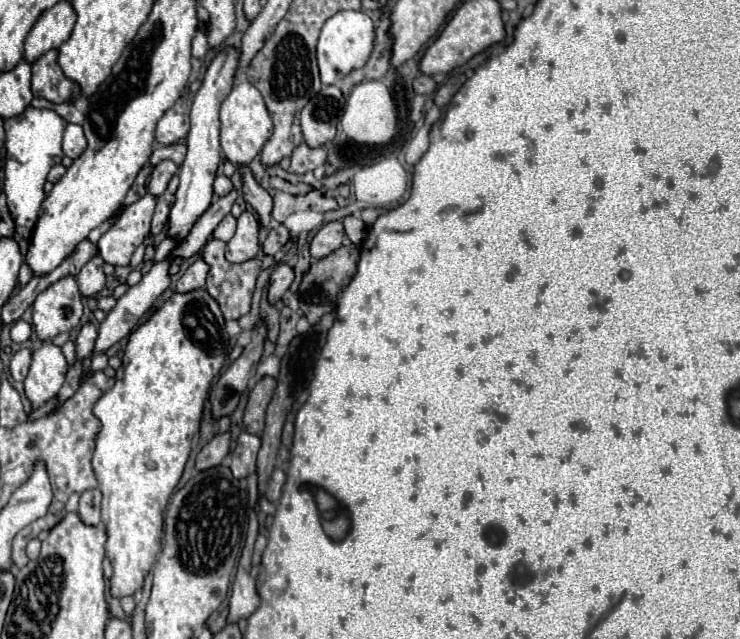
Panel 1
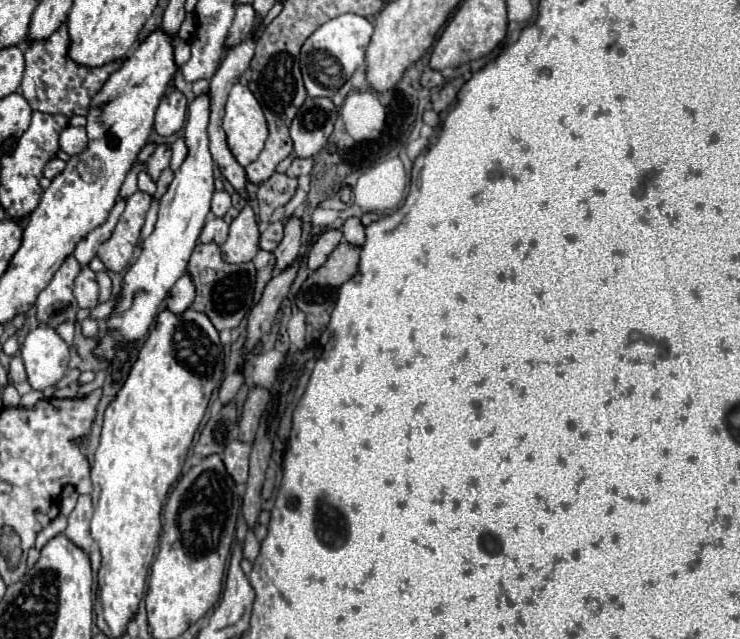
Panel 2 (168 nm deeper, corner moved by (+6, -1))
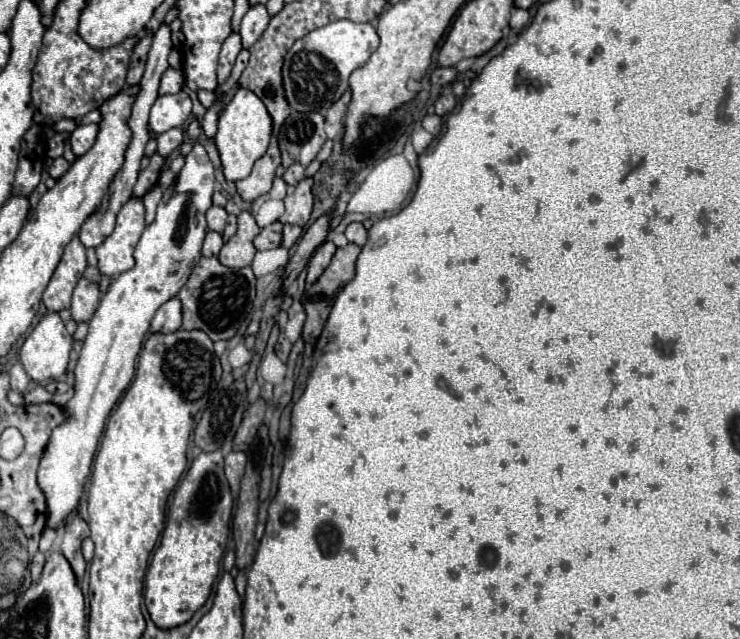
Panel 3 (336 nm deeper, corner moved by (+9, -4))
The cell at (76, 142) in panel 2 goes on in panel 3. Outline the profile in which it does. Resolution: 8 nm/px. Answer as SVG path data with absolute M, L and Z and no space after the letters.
M79 125L71 137L69 137L69 143L71 143L71 149L73 153L79 157L83 153L89 151L91 143L95 141L95 135L97 135L97 125Z

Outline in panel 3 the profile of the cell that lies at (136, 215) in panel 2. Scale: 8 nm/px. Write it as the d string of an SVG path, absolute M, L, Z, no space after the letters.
M131 197L117 215L115 231L95 249L99 259L99 271L109 277L117 277L133 267L133 249L145 229L145 207L139 197Z

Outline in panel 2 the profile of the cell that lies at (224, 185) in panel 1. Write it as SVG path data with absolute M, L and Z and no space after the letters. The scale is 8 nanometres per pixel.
M226 190L214 192L214 196L212 196L212 214L214 214L216 218L222 218L222 216L228 212L230 206L232 206L232 204L230 204L230 194L228 194Z

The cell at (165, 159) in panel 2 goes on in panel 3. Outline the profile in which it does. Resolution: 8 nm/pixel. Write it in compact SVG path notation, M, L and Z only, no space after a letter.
M179 127L171 129L171 131L165 131L163 135L159 135L157 139L157 153L161 157L167 157L171 155L173 151L177 151L177 147L183 143L183 131Z

